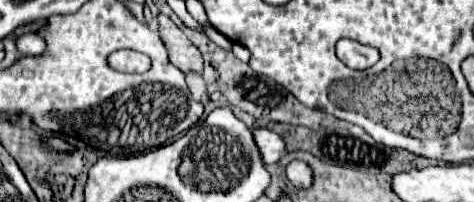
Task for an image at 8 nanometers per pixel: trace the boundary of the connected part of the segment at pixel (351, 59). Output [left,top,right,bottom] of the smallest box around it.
[336,40,380,70]

